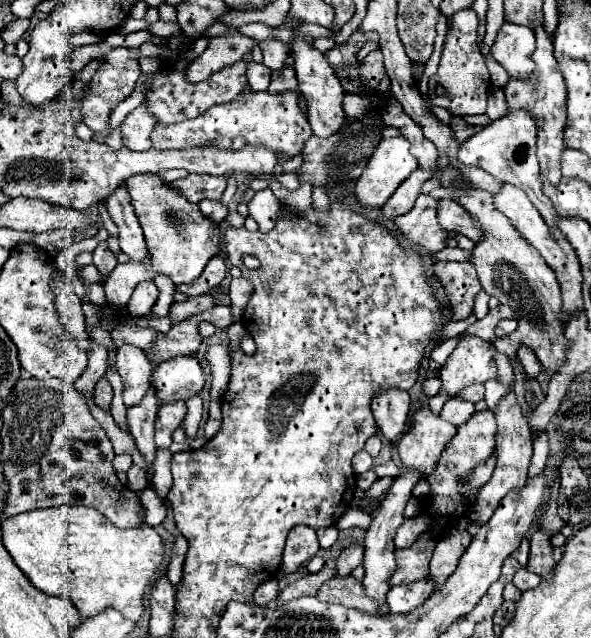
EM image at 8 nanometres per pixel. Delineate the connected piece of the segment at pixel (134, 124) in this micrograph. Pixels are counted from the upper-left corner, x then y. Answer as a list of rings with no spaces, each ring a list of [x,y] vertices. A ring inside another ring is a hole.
[[[145,106],[135,108],[121,124],[121,136],[123,136],[123,146],[129,150],[149,150],[149,136],[153,132],[155,120],[153,116],[145,110]]]

